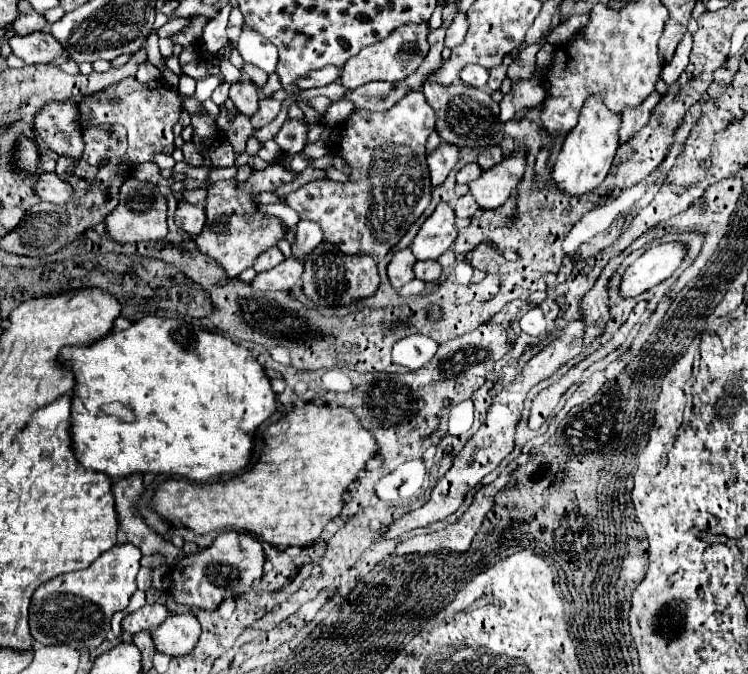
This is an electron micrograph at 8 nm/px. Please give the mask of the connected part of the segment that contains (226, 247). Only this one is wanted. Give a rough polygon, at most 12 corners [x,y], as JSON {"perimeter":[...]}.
{"perimeter":[[281,165],[249,181],[217,181],[205,201],[199,251],[239,277],[285,225],[253,195],[295,177]]}

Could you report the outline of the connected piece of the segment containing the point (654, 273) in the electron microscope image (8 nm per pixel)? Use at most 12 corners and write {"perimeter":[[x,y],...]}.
{"perimeter":[[685,243],[647,249],[623,275],[635,297],[675,273]]}

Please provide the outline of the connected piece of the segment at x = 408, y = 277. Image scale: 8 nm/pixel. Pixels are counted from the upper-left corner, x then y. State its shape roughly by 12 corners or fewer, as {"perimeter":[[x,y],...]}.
{"perimeter":[[411,249],[393,255],[387,275],[395,289],[413,281]]}

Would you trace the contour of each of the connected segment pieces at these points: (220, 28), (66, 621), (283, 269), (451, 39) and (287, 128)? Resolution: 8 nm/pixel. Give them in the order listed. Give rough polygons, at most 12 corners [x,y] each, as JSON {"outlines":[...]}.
{"outlines":[[[226,4],[205,26],[199,49],[216,56],[228,43],[226,27],[232,8]],[[119,543],[31,599],[43,645],[95,649],[135,593],[141,551]],[[285,259],[259,273],[257,291],[289,291],[303,273],[301,261]],[[457,13],[447,29],[445,47],[463,43],[469,23],[467,13]],[[287,119],[273,141],[289,155],[301,153],[305,119]]]}

